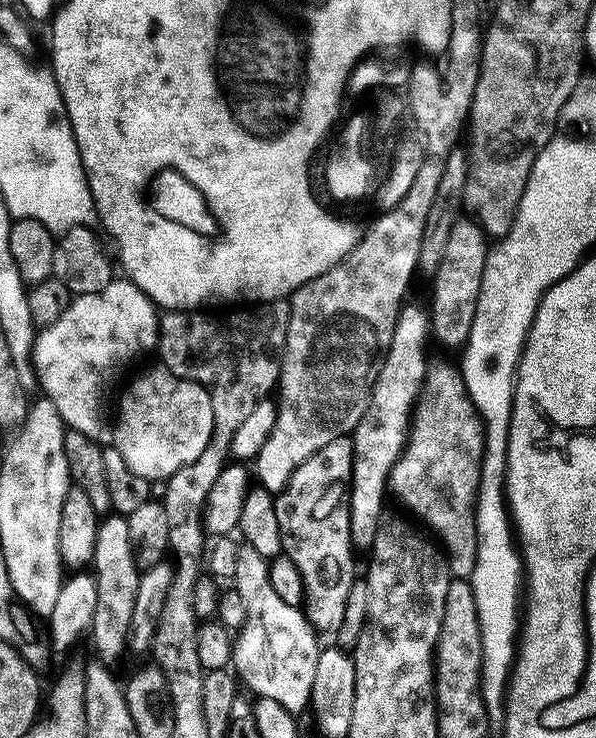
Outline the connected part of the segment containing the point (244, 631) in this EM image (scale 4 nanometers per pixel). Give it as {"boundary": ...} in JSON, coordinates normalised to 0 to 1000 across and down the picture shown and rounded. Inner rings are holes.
{"boundary":[[[403,740],[399,745],[399,764],[393,782],[393,799],[406,805],[406,816],[413,820],[413,843],[401,852],[389,875],[389,900],[394,909],[416,920],[419,931],[430,936],[431,944],[445,943],[460,946],[460,951],[473,951],[480,962],[493,967],[518,958],[523,947],[523,931],[527,930],[527,908],[534,902],[539,874],[530,873],[532,852],[517,844],[515,833],[503,824],[480,821],[473,810],[466,810],[460,794],[453,794],[453,778],[450,776],[451,760],[433,751],[433,745],[414,740]]]}

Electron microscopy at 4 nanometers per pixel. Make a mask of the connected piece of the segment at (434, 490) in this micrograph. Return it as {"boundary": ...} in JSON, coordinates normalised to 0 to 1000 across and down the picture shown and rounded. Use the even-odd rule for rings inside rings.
{"boundary":[[[727,492],[718,500],[716,514],[711,515],[711,530],[695,558],[683,603],[658,634],[654,667],[693,694],[690,698],[700,706],[713,705],[732,720],[730,730],[748,749],[752,770],[768,786],[785,786],[790,782],[802,756],[799,672],[805,667],[805,633],[810,625],[812,576],[795,545],[785,537],[777,508],[767,500],[763,504],[758,499]]]}

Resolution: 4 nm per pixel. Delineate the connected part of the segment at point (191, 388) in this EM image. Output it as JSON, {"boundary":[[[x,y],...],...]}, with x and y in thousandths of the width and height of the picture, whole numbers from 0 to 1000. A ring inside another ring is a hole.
{"boundary":[[[260,496],[250,504],[242,504],[208,533],[201,537],[201,560],[191,568],[191,606],[205,615],[205,621],[211,621],[211,631],[218,631],[218,637],[225,637],[225,642],[238,642],[238,648],[245,648],[250,653],[280,652],[284,645],[292,644],[299,637],[305,637],[305,631],[312,631],[319,626],[326,626],[326,621],[332,621],[332,615],[339,615],[339,610],[346,610],[346,599],[352,599],[352,588],[359,583],[359,556],[352,550],[352,534],[332,518],[314,515],[304,509],[294,509],[285,500],[273,496]]]}

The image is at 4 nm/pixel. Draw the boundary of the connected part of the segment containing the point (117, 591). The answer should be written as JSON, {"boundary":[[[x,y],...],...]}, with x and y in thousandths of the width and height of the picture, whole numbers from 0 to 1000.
{"boundary":[[[181,696],[164,713],[161,752],[158,755],[158,782],[163,797],[163,821],[158,827],[151,860],[161,877],[159,888],[169,896],[195,893],[201,882],[210,882],[218,851],[218,837],[225,835],[225,810],[232,810],[232,789],[237,771],[228,768],[228,757],[218,740],[218,718],[210,701]]]}

